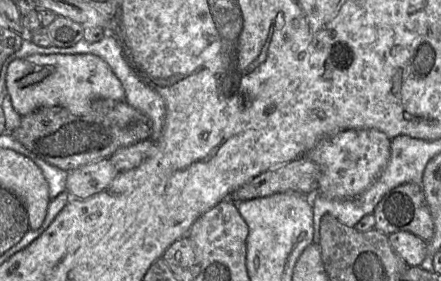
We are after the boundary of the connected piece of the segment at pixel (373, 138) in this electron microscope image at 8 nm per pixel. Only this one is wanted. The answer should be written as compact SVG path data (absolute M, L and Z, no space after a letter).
M348 129L319 141L306 157L319 168L317 192L327 199L353 198L381 174L390 158L391 138L377 129Z

